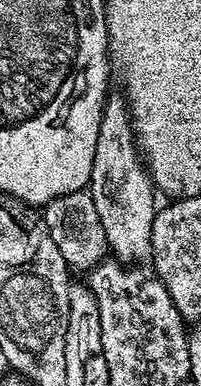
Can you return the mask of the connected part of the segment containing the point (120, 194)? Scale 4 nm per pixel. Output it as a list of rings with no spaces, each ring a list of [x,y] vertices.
[[[110,92],[101,107],[99,143],[95,143],[95,163],[91,163],[87,192],[95,203],[99,223],[103,223],[108,252],[126,263],[148,262],[153,255],[151,235],[158,210],[153,205],[155,186],[137,147],[129,103],[120,92]]]

